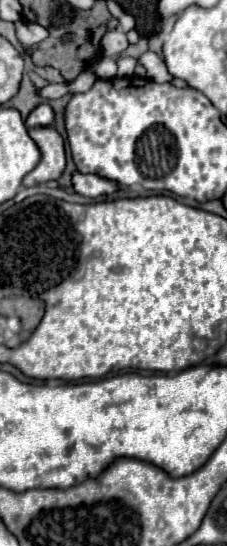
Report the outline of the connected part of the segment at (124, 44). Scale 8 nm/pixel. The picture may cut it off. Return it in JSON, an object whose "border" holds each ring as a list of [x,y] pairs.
{"border":[[[112,30],[112,32],[106,32],[102,36],[102,54],[104,56],[120,56],[126,48],[128,48],[128,38],[124,32],[120,30]]]}

